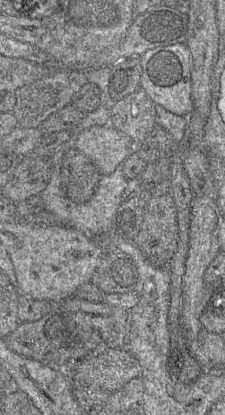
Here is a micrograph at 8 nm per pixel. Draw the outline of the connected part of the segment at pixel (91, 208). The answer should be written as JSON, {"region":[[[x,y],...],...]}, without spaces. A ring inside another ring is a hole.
{"region":[[[123,164],[119,165],[112,174],[107,176],[102,175],[93,197],[88,202],[82,204],[74,203],[65,195],[62,190],[60,169],[58,168],[58,172],[53,172],[53,167],[51,168],[50,181],[40,194],[44,210],[55,217],[56,222],[75,228],[89,236],[93,237],[94,235],[107,232],[116,217],[122,194],[128,183],[123,174]]]}

